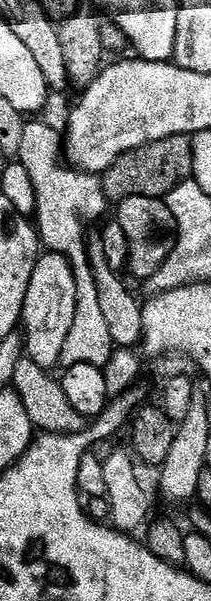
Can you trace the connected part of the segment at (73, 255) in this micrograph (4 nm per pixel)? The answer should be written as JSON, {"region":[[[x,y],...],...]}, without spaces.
{"region":[[[25,121],[17,161],[30,175],[34,186],[36,212],[34,222],[41,245],[53,254],[62,254],[69,263],[78,264],[84,258],[82,220],[96,220],[108,206],[103,183],[93,174],[82,173],[61,160],[62,136],[44,122]]]}

